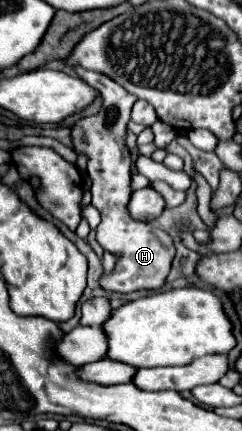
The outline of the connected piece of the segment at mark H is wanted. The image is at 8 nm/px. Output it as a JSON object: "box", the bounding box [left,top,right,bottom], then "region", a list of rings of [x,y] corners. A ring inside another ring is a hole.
{"box":[70,69,174,293],"region":[[[74,69],[80,79],[84,79],[90,87],[100,91],[102,109],[86,119],[78,119],[70,127],[70,139],[74,153],[82,153],[88,157],[86,171],[92,179],[92,205],[100,211],[102,223],[96,227],[98,243],[114,251],[116,265],[112,273],[104,273],[100,277],[100,287],[114,293],[132,293],[140,289],[160,289],[168,277],[170,263],[174,259],[174,243],[168,233],[162,229],[150,227],[148,223],[138,223],[128,213],[128,201],[132,195],[130,187],[130,165],[132,157],[126,147],[126,125],[130,121],[130,109],[136,103],[136,97],[130,95],[124,87],[116,85],[110,77],[102,77],[102,73],[92,73],[86,69]]]}

